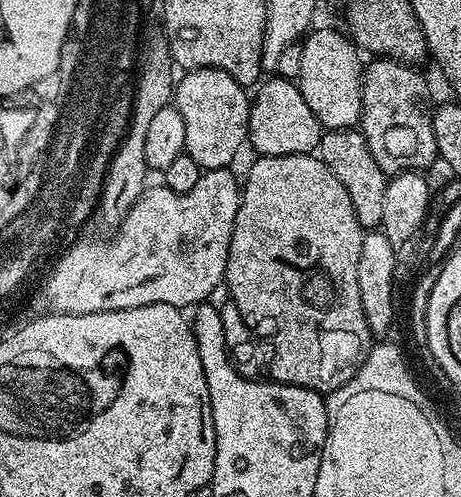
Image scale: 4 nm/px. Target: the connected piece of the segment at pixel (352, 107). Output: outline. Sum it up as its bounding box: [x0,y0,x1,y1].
[297,29,365,130]

